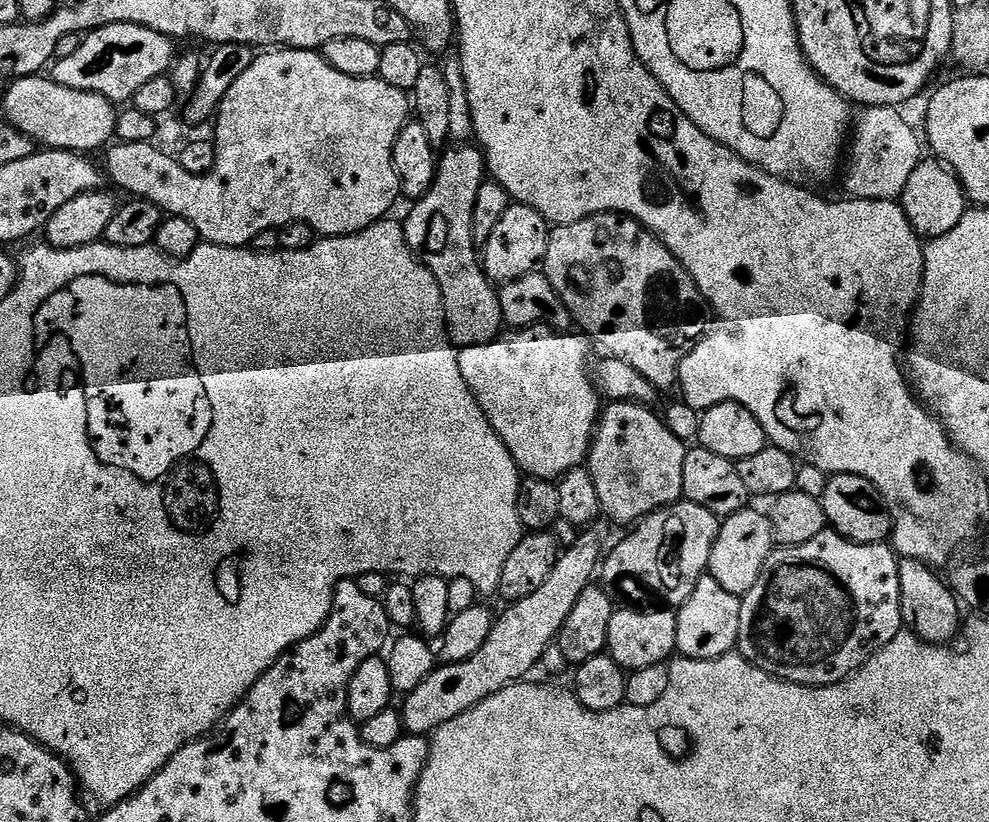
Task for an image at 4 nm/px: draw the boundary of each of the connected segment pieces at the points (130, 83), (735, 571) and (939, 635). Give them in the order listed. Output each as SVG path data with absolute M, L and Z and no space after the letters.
M111 24L95 28L81 39L78 50L70 58L56 60L51 65L51 79L74 90L100 94L120 106L131 101L132 95L150 78L165 75L174 63L173 41L161 32L137 24Z
M749 506L732 516L723 517L708 563L708 572L718 582L718 586L723 586L725 590L730 590L730 594L741 598L750 590L750 586L758 582L774 551L772 521L765 513L763 516L755 512L754 508Z
M900 560L898 582L900 583L900 605L904 628L925 640L928 644L947 645L956 636L960 628L961 601L951 587L940 577L941 573L930 564L923 564L917 560Z

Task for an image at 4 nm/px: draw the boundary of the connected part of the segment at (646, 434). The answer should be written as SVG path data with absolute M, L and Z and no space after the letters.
M612 402L601 411L600 423L596 426L596 435L592 438L592 447L588 450L586 467L594 486L598 490L600 511L613 525L635 525L645 516L677 503L683 497L682 466L686 462L688 448L669 430L667 423L652 413L651 407L627 402Z

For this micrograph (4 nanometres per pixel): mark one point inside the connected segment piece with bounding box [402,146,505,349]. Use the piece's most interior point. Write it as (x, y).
(439, 229)

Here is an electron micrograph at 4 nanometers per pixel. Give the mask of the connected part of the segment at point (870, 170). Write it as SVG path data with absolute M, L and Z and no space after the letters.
M899 107L864 108L857 120L855 117L854 135L850 140L852 161L848 164L848 177L844 180L844 188L848 191L845 193L849 197L899 201L902 190L906 190L910 174L914 174L922 159L922 136L908 125L907 118L900 112L903 111Z

